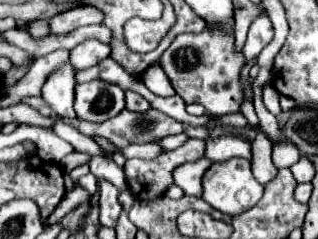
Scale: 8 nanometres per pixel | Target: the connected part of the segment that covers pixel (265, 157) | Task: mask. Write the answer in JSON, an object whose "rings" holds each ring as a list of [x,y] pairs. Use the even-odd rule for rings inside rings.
{"rings":[[[257,131],[257,137],[255,141],[251,143],[253,145],[253,161],[251,161],[251,167],[253,167],[253,173],[255,173],[255,179],[263,185],[267,185],[267,181],[271,183],[277,175],[277,167],[273,165],[271,161],[271,141],[261,133]]]}

